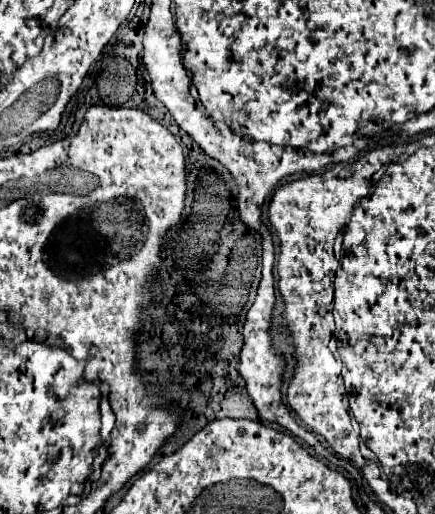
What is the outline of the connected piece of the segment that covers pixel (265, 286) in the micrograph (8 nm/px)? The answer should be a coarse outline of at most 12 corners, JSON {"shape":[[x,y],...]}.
{"shape":[[262,255],[244,321],[240,375],[260,419],[274,421],[342,469],[356,469],[300,427],[282,405],[282,365],[268,327],[274,255]]}

